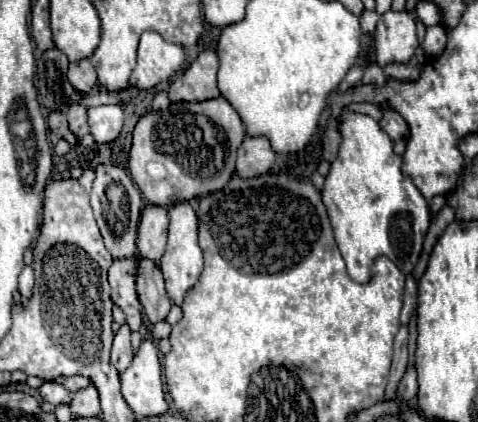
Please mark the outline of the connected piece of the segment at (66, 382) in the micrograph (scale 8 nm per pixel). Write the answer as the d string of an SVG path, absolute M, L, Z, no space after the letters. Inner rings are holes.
M59 376L55 382L63 384L69 392L77 392L89 384L89 380L85 376Z

